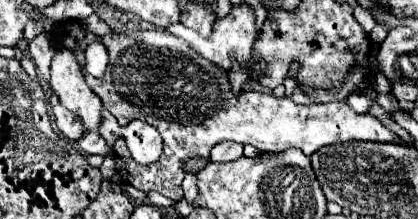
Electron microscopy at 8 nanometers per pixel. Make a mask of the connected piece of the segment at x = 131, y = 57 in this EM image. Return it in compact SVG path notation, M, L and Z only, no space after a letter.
M72 21L72 23L62 23L62 35L60 29L54 33L56 41L60 45L66 45L68 49L72 49L72 53L76 55L78 63L84 67L84 49L94 43L100 41L108 53L110 53L110 63L108 69L104 73L104 77L96 79L88 73L84 73L88 87L102 99L102 105L118 119L118 123L124 127L128 125L132 119L142 119L146 123L150 123L152 127L158 129L158 133L164 139L164 155L162 159L158 159L154 165L140 165L132 159L132 155L126 149L124 139L116 139L112 151L114 151L114 161L116 161L116 171L120 173L120 177L134 185L136 189L142 191L158 191L166 197L170 197L172 201L180 201L184 197L182 193L182 179L186 175L186 161L192 157L210 157L210 151L216 143L224 141L224 139L238 139L238 143L250 143L260 151L266 153L280 153L286 149L302 149L304 155L312 155L318 149L326 147L326 145L334 145L334 143L344 143L344 141L376 141L376 143L402 143L402 139L390 131L380 119L376 119L370 113L356 113L352 111L346 103L334 101L334 103L324 103L324 105L296 105L292 99L288 97L274 97L272 93L262 93L262 91L242 91L240 95L232 93L232 85L228 81L228 71L220 69L218 65L214 65L212 61L204 59L200 53L196 53L184 39L178 39L174 35L170 35L164 29L154 29L154 31L136 31L128 37L124 35L106 35L106 37L96 37L90 35L82 29L80 23Z

